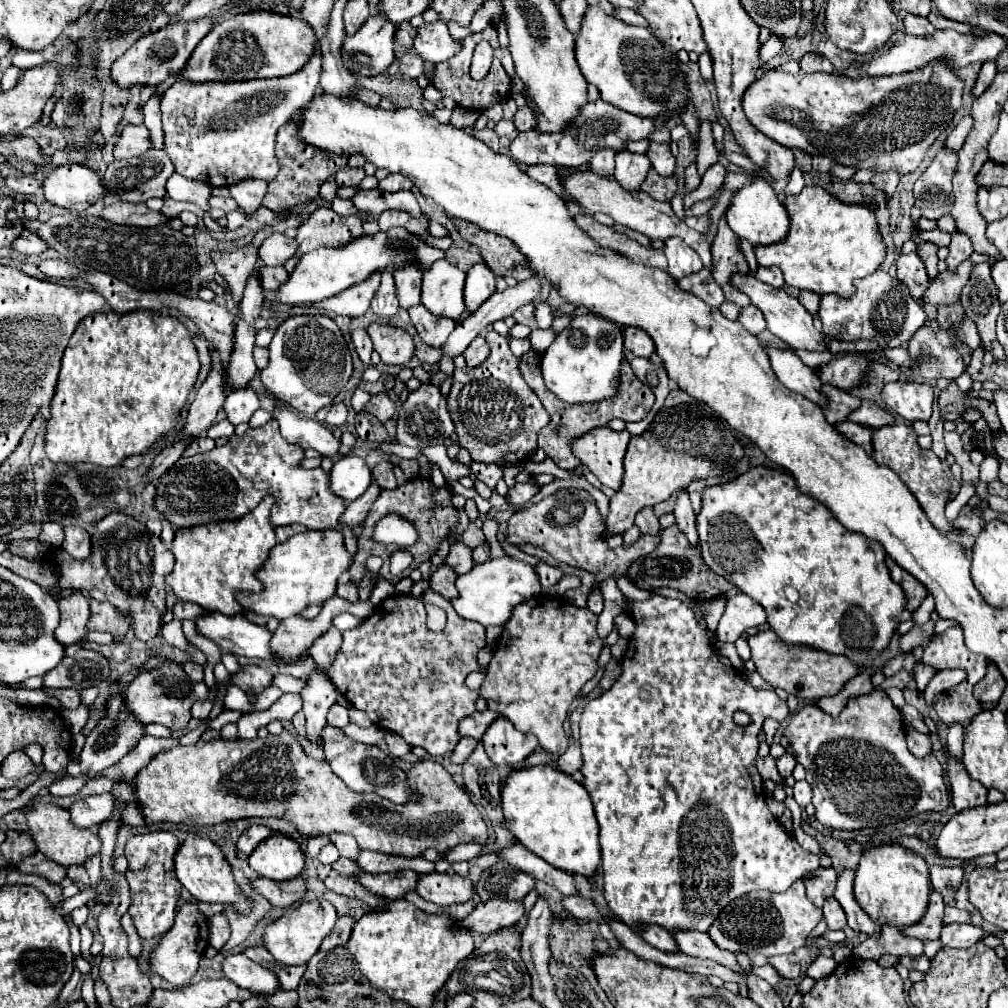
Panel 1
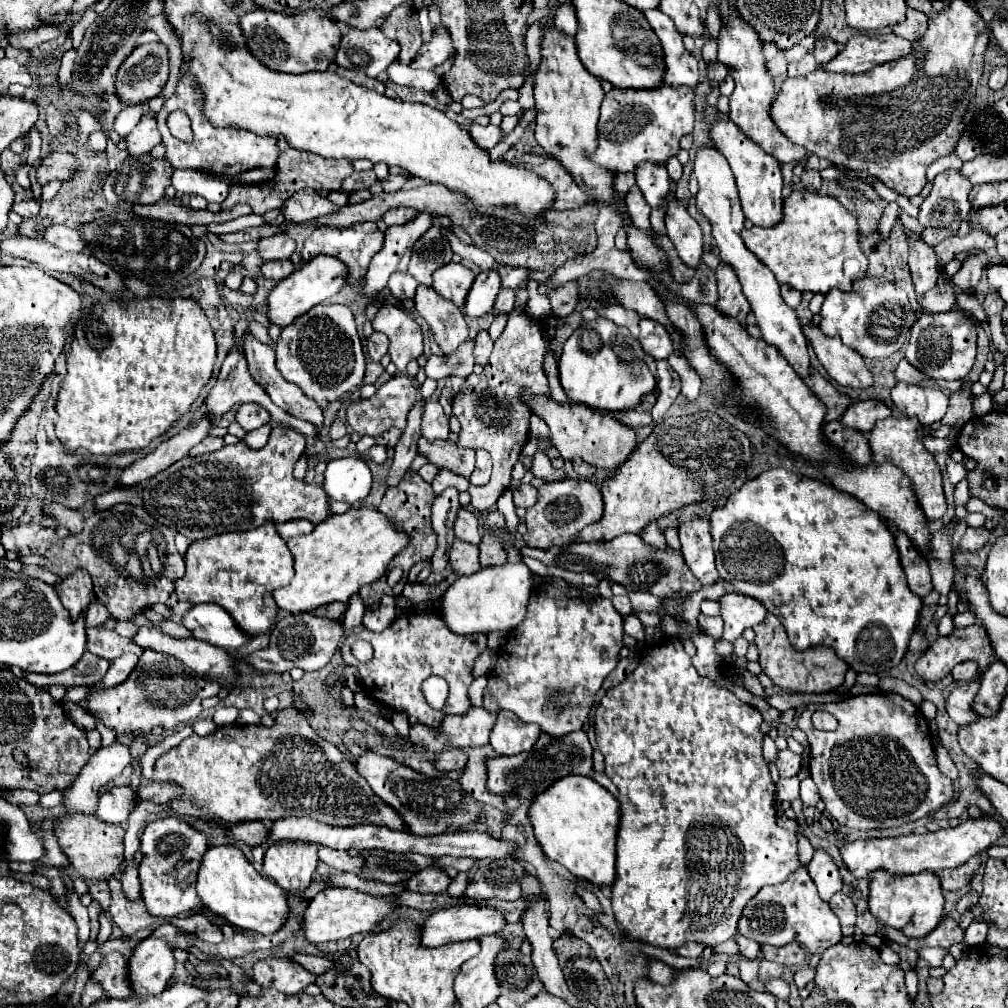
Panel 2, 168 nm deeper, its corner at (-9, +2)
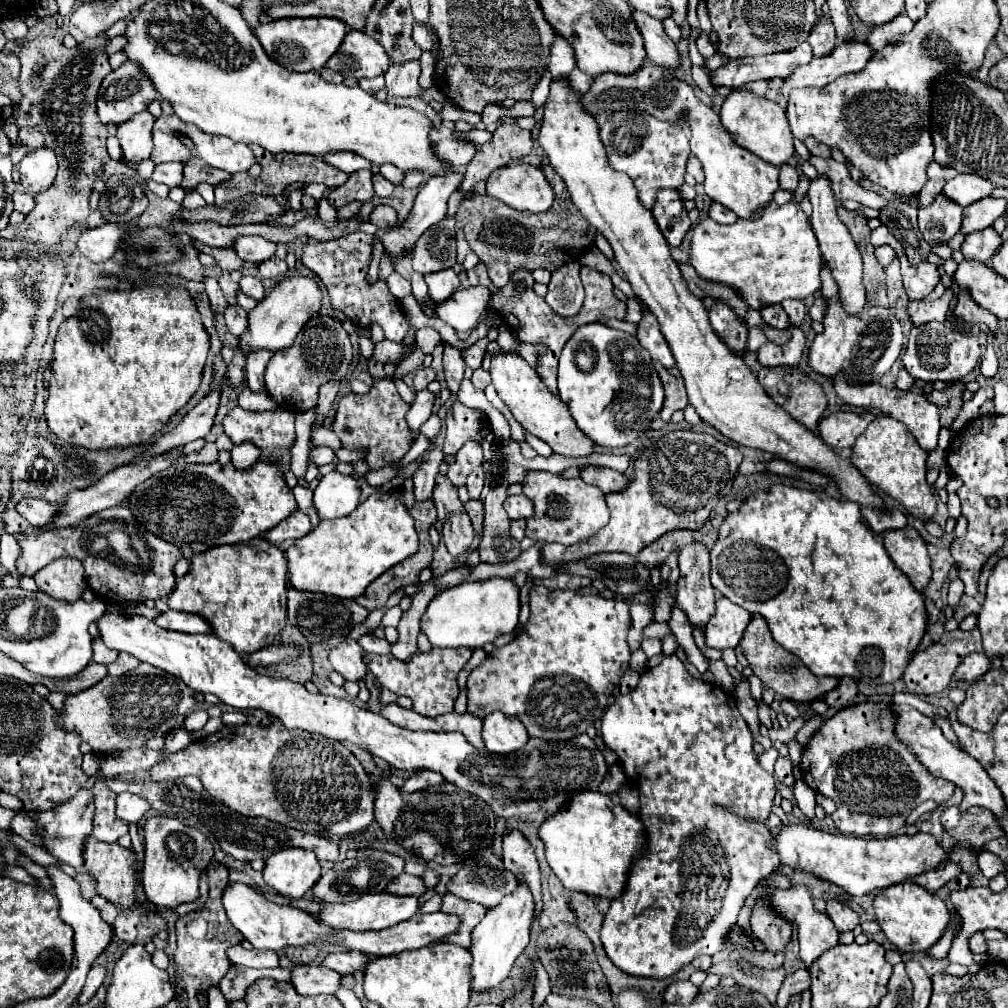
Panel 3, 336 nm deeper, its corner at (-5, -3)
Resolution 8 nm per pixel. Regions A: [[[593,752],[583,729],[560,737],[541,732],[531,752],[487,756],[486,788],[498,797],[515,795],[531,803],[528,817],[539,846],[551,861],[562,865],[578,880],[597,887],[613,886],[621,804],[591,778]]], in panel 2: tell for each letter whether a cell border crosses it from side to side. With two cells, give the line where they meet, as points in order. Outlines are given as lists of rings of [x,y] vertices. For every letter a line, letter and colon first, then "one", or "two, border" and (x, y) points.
A: two, border (590, 777), (581, 774), (570, 774), (560, 777), (530, 802)

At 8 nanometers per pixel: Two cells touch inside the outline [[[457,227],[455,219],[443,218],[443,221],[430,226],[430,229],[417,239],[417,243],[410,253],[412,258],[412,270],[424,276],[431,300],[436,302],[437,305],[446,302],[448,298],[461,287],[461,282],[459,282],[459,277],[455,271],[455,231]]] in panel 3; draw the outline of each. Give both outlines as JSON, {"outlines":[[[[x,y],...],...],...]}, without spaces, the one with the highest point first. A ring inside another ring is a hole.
{"outlines":[[[[449,218],[430,226],[412,248],[412,270],[426,276],[439,270],[455,269],[457,227],[456,220]]],[[[455,269],[439,270],[439,272],[426,274],[428,293],[437,305],[446,302],[451,295],[460,288],[461,282]]]]}

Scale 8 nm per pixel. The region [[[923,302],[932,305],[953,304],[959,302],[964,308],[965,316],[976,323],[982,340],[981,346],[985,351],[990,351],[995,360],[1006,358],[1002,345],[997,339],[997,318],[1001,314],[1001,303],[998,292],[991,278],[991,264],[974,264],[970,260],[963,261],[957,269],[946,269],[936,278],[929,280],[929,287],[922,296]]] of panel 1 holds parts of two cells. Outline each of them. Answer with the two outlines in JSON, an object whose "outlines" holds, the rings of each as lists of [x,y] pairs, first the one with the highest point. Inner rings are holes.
{"outlines":[[[[966,260],[957,269],[946,269],[939,273],[936,278],[929,280],[929,287],[922,296],[923,302],[935,306],[959,302],[962,288],[966,286],[974,267],[973,262]]],[[[975,264],[966,286],[962,288],[959,303],[964,308],[965,316],[976,323],[983,349],[990,351],[995,360],[1006,358],[997,339],[997,318],[1001,314],[1001,303],[991,278],[991,264]]]]}

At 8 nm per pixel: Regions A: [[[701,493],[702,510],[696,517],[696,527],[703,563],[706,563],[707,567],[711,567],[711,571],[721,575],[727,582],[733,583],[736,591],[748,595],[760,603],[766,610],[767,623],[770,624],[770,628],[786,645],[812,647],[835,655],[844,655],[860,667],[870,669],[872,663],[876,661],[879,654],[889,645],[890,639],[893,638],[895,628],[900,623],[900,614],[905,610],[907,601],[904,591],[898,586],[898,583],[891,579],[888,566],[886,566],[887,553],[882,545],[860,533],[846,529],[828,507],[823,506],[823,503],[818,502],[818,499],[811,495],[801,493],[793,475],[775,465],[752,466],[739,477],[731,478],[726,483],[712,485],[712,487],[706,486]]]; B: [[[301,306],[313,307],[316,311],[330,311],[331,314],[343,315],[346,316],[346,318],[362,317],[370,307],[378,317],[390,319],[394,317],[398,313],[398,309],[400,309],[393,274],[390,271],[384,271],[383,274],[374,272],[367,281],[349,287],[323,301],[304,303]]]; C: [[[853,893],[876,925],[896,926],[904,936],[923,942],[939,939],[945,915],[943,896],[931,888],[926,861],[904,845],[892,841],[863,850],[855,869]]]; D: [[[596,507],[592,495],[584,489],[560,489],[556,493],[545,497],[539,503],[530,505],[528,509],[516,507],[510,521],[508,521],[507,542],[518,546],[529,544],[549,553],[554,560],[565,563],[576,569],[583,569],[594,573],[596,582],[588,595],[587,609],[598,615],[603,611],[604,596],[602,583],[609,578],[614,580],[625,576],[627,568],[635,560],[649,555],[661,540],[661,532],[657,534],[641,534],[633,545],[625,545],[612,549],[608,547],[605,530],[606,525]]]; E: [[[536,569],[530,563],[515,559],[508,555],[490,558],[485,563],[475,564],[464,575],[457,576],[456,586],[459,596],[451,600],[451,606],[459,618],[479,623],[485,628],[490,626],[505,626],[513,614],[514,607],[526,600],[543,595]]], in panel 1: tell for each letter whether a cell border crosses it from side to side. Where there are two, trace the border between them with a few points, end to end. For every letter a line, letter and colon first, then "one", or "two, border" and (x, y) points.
A: one
B: two, border (381, 274), (380, 282), (369, 303), (370, 306)
C: two, border (932, 889), (929, 893), (923, 915), (916, 922), (901, 929)
D: one
E: one

